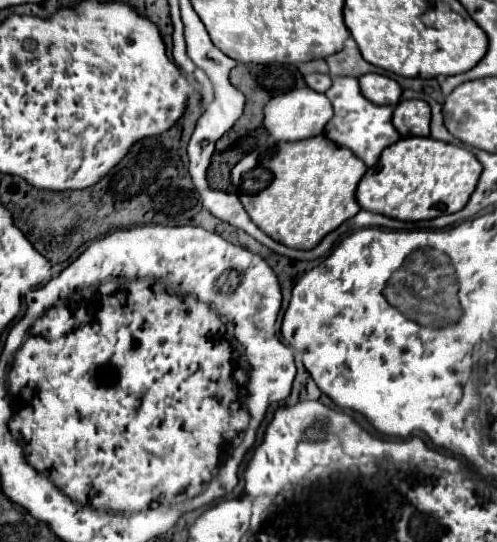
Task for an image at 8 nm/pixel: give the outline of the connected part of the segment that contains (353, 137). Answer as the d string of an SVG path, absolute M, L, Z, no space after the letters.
M333 77L333 85L327 89L325 95L329 97L329 101L335 107L335 115L331 117L331 121L325 127L325 137L341 147L353 149L353 153L367 167L373 167L379 161L379 155L387 145L393 145L395 141L399 141L401 135L397 133L397 129L391 123L393 107L391 105L375 105L369 99L365 99L361 95L359 81L355 77Z

